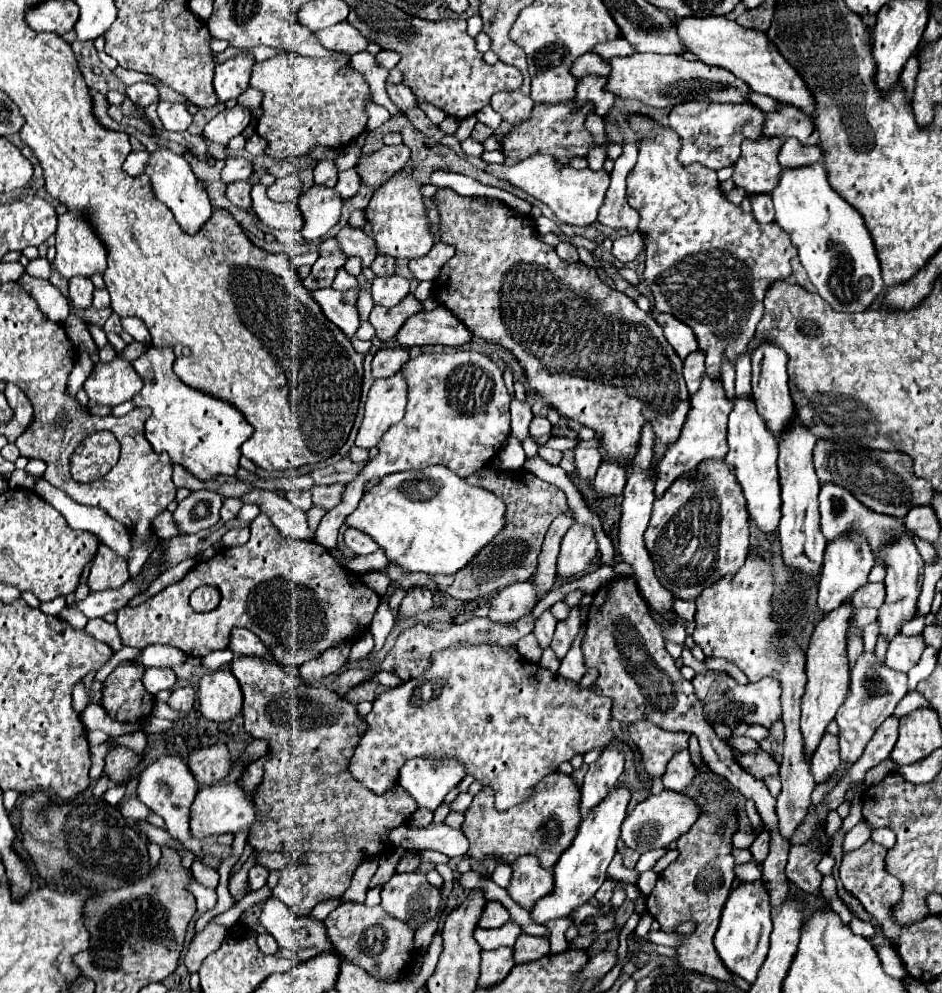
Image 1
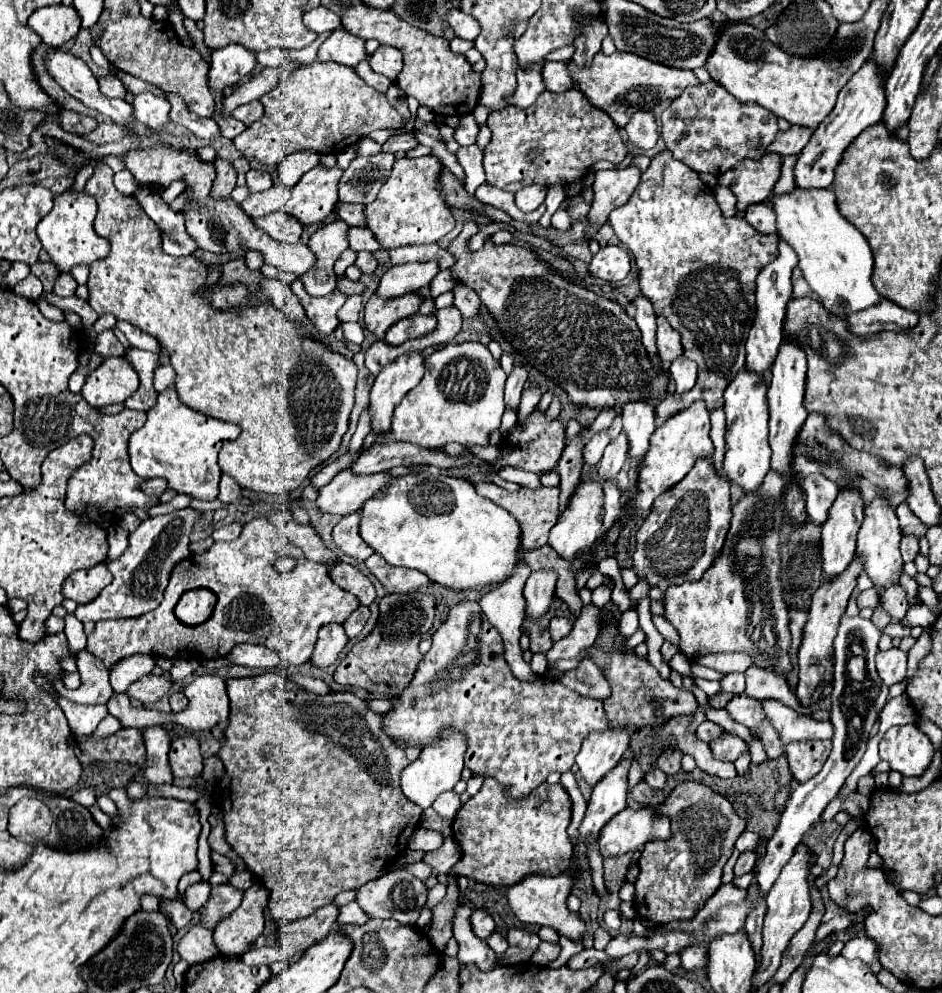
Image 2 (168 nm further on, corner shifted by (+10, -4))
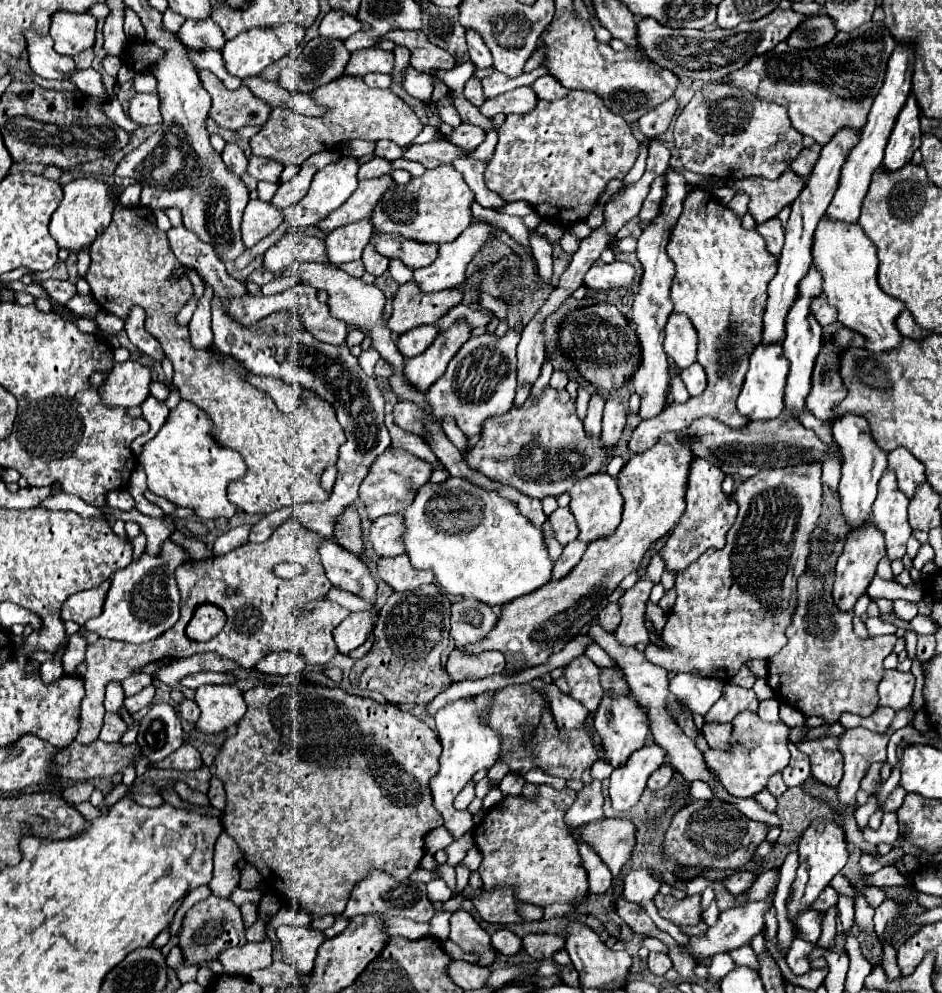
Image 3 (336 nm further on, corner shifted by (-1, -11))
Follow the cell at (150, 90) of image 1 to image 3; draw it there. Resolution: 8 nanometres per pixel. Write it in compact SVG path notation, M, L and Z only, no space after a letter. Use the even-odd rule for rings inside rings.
M88 68L88 70L76 70L70 78L80 92L88 94L88 96L96 96L100 100L112 100L112 96L106 92L106 86L102 82L102 74L96 72L94 68Z

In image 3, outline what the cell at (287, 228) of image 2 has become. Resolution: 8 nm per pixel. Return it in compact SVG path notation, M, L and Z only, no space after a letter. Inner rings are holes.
M286 232L264 254L264 266L274 274L280 274L280 270L284 270L286 266L296 266L310 260L328 262L324 240L316 236L296 236L292 232Z

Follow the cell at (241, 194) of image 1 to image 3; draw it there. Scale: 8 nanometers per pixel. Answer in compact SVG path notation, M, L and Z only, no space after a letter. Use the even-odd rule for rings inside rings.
M232 142L226 144L226 148L224 148L224 152L222 152L222 160L224 160L224 164L228 166L228 170L234 172L236 176L240 176L240 174L246 172L248 158L244 156L244 152L242 152L236 144L232 144Z

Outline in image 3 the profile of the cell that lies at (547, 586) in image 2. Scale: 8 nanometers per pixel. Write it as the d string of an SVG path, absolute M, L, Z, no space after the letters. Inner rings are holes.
M580 540L570 542L570 544L564 548L562 556L558 558L558 562L554 564L554 570L552 570L552 578L550 578L550 582L556 582L556 580L564 578L564 576L566 576L566 574L568 574L578 562L580 562L584 550L586 550L586 544L584 544L584 542L580 542Z

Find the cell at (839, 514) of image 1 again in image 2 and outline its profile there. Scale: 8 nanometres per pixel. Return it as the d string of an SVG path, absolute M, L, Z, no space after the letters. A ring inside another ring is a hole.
M809 475L803 479L803 491L807 495L807 513L815 525L823 525L839 487L825 475Z

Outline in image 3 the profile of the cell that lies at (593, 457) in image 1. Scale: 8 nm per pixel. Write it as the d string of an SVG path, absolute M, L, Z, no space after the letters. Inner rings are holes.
M616 398L608 400L604 408L604 422L602 422L604 450L610 450L618 444L624 424L626 424L626 408Z

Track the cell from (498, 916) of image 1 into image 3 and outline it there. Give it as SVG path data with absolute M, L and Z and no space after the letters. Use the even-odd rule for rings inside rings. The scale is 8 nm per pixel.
M502 928L492 934L492 946L502 954L516 954L522 948L522 940L510 930Z

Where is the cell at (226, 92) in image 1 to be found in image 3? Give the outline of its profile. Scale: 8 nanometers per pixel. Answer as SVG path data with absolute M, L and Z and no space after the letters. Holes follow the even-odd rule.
M294 22L282 24L278 28L252 28L252 30L246 30L246 32L238 34L232 40L228 40L224 44L222 58L224 58L224 64L226 64L228 74L244 80L244 78L258 76L266 66L270 66L272 62L280 60L296 44L300 44L302 38L304 38L304 28L300 28L300 24L294 24Z

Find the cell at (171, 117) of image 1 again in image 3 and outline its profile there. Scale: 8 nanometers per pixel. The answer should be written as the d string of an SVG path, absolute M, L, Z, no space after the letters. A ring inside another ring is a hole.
M136 94L130 102L130 114L140 126L154 126L162 122L160 114L160 98L156 94Z

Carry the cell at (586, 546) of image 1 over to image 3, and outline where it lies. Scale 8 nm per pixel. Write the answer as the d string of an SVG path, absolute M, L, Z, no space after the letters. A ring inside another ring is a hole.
M596 472L592 476L582 478L570 488L570 508L574 512L574 518L578 522L580 534L578 540L582 542L592 542L598 538L608 538L620 524L620 514L622 514L622 496L616 486L616 480L612 480L606 472Z

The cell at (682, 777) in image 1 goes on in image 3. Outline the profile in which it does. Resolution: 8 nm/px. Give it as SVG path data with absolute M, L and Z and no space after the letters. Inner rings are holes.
M660 766L660 768L650 776L650 780L648 780L648 788L650 788L652 792L656 792L656 790L668 786L672 774L674 774L674 770L672 770L670 766Z

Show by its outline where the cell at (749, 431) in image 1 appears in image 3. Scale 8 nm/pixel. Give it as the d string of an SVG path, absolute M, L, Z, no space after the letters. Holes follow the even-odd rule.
M758 344L756 350L752 352L752 358L750 358L750 370L744 380L744 388L736 400L738 412L752 422L778 418L784 410L782 398L784 398L786 376L788 376L788 360L782 356L782 346L780 344L772 344L772 346Z

